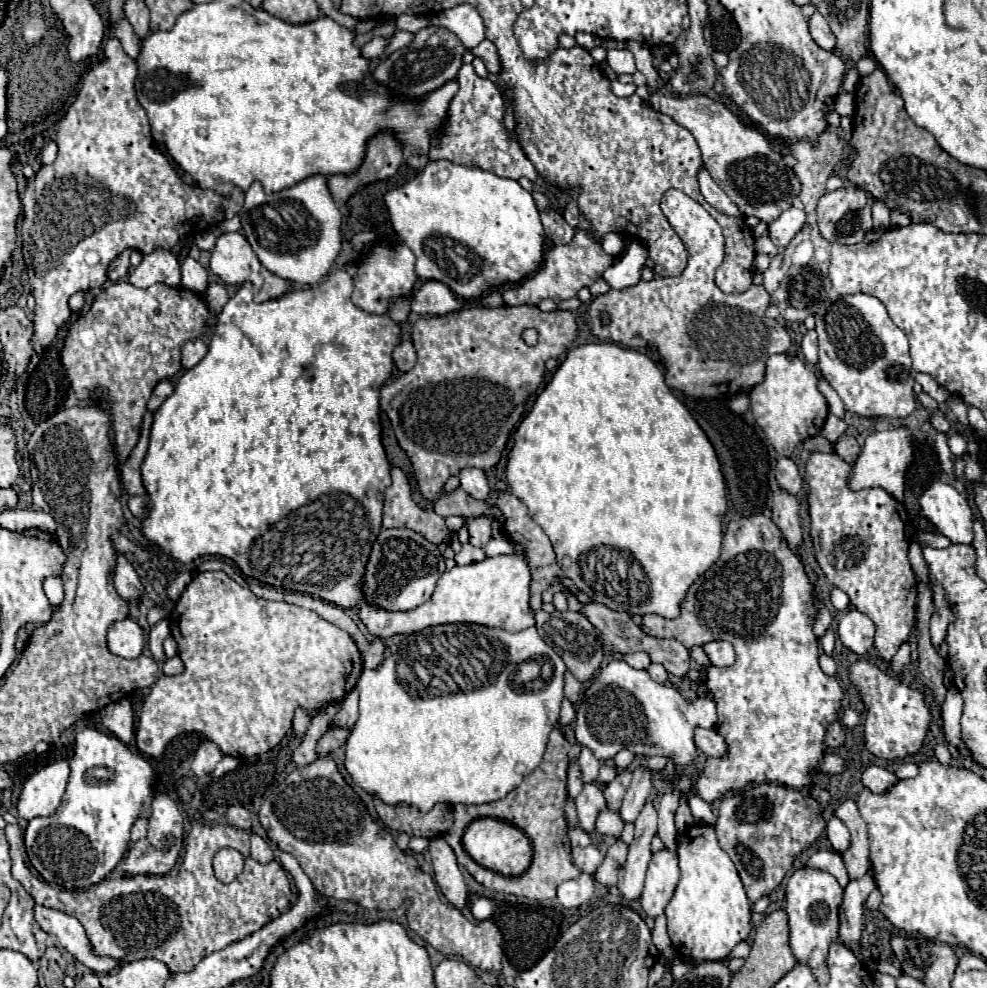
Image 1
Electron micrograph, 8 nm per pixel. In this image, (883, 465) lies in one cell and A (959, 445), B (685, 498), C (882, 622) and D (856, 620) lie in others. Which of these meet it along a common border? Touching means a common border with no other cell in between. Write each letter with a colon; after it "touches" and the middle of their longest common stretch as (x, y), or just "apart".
A: apart
B: apart
C: touches (871, 487)
D: apart

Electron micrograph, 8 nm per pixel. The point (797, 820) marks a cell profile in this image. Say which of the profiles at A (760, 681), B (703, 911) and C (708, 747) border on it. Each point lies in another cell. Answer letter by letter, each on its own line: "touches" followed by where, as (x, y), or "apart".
A: touches (761, 783)
B: touches (733, 864)
C: apart

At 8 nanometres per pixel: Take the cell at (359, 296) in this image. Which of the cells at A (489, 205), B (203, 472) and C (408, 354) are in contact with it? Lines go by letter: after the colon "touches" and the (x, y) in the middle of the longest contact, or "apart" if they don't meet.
A: touches (415, 258)
B: touches (360, 307)
C: apart

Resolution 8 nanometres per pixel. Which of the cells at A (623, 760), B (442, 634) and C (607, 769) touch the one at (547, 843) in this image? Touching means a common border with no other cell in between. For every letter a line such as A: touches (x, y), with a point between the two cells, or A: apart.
A: apart
B: touches (516, 785)
C: apart

